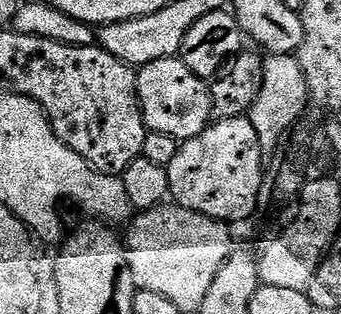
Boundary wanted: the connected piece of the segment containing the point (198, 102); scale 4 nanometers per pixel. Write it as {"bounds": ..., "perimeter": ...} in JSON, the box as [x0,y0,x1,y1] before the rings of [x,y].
{"bounds":[136,58,212,141],"perimeter":[[[181,58],[152,61],[148,65],[137,68],[136,74],[138,76],[138,103],[142,107],[142,119],[146,122],[147,132],[164,133],[173,139],[185,141],[196,137],[203,129],[210,126],[212,122],[210,83],[196,73],[192,73],[192,69],[188,69],[188,65],[184,65]]]}

